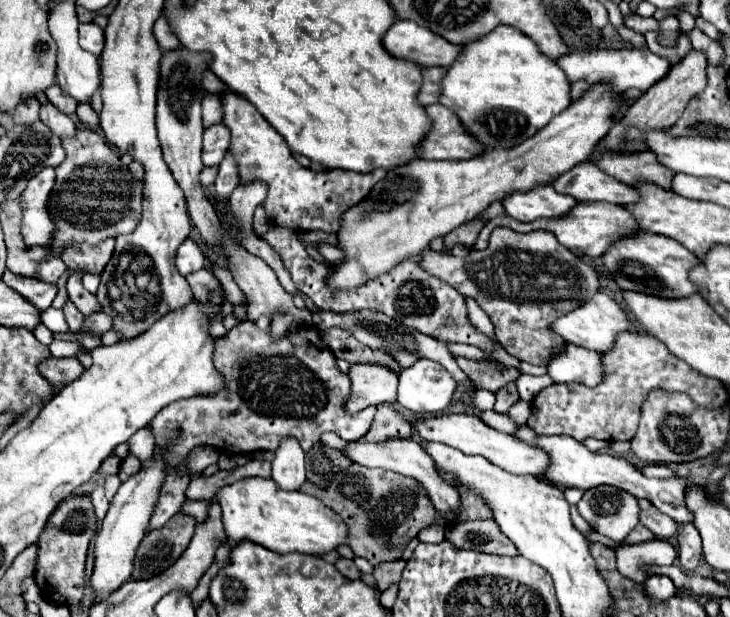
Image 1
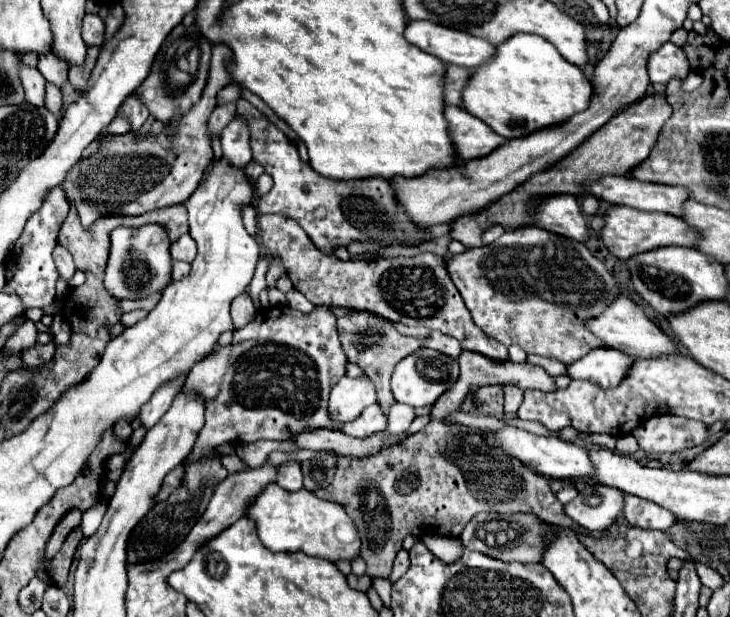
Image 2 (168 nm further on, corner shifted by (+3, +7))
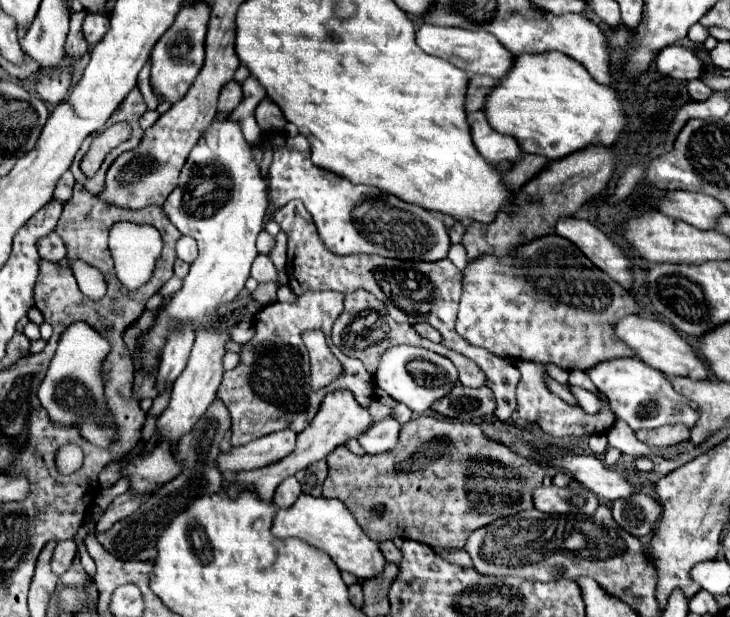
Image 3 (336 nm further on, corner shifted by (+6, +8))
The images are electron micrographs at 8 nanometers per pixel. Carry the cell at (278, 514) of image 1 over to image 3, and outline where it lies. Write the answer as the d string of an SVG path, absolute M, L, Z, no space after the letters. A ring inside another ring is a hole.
M300 494L296 504L292 504L290 508L276 506L272 534L276 538L300 538L308 542L310 546L328 554L340 570L356 574L358 578L378 576L386 564L380 548L364 534L364 530L358 526L350 510L336 498L328 500L324 496L314 498L310 494Z

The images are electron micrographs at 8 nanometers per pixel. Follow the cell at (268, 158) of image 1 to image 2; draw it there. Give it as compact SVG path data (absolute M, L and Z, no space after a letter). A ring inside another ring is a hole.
M237 101L237 115L243 115L251 127L251 149L253 161L261 163L273 177L273 187L257 203L259 213L283 213L301 223L309 233L315 247L323 253L333 253L339 247L347 247L353 241L377 243L377 245L419 245L433 241L433 237L407 217L407 211L399 205L395 191L389 181L379 177L363 181L335 181L321 177L303 163L297 147L279 131L265 115L261 115L249 101Z

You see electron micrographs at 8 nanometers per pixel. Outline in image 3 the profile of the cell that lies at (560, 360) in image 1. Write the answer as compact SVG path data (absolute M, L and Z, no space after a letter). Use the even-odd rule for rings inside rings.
M616 358L608 362L600 362L588 370L584 370L594 386L606 394L612 400L612 412L618 420L624 420L634 432L640 428L658 428L664 424L688 424L690 428L698 420L696 408L666 380L666 376L646 364L638 358ZM628 396L628 400L624 400ZM624 412L636 412L630 416L624 416Z

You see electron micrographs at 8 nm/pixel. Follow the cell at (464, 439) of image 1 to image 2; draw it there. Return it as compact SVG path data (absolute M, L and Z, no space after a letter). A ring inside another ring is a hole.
M503 427L495 433L489 433L489 441L503 447L507 455L517 457L519 461L523 461L523 465L531 467L533 471L537 471L543 477L549 477L549 479L593 477L593 463L589 459L589 451L575 443L567 443L559 437L539 437L539 435L533 435L533 433L517 429L517 427Z

